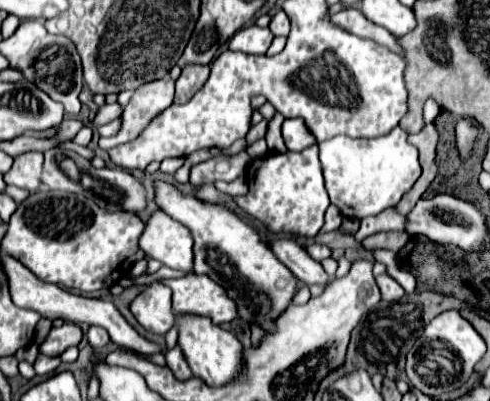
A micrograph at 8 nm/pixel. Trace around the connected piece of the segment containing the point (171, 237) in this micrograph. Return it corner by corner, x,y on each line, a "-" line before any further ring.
155,211
145,223
139,249
171,269
193,269
193,237
189,229
163,211

